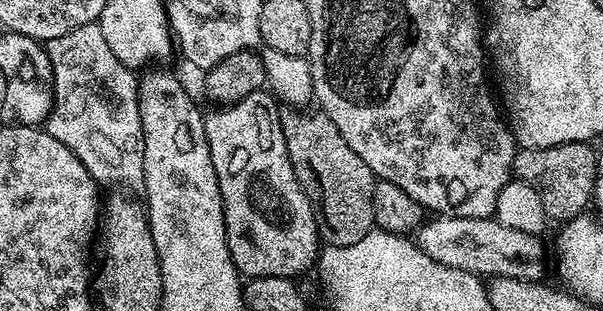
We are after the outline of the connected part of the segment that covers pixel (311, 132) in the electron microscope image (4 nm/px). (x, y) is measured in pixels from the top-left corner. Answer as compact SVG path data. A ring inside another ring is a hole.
M319 109L281 110L280 124L286 137L290 165L294 165L294 173L316 213L316 228L321 240L329 247L362 241L362 237L376 227L374 185L378 180L370 165L346 145L346 137L338 133L338 125Z

